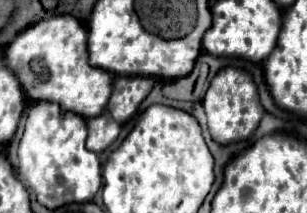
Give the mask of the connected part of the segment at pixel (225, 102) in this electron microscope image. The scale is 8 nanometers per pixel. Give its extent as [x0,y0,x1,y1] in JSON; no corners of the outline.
[203,68,263,146]

